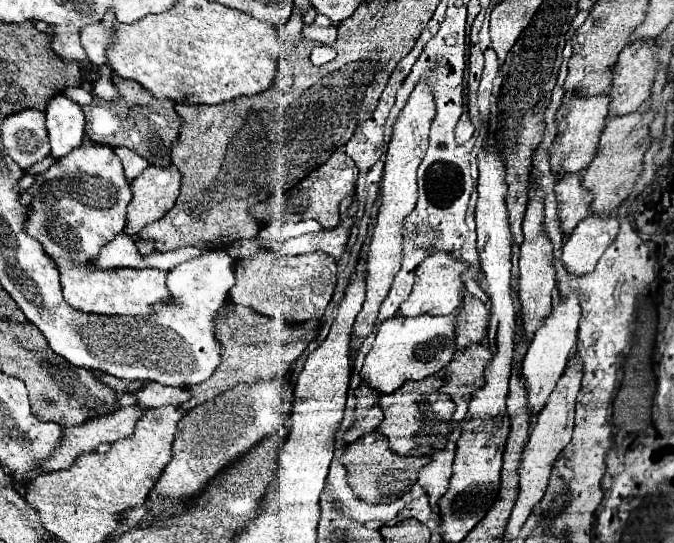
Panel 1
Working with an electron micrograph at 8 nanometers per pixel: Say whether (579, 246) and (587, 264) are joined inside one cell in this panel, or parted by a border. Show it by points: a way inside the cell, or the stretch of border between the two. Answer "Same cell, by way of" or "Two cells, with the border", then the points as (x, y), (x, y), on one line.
Same cell, by way of (585, 255)

